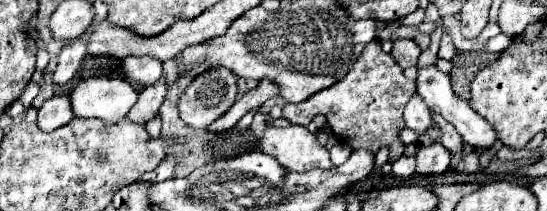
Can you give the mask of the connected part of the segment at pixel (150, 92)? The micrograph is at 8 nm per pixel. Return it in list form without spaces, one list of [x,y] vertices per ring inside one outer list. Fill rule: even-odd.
[[[162,77],[158,83],[154,83],[152,87],[144,89],[140,93],[134,109],[128,113],[128,119],[132,119],[134,123],[140,123],[140,125],[148,123],[158,113],[164,97],[166,97],[166,85],[164,85],[164,77]]]

